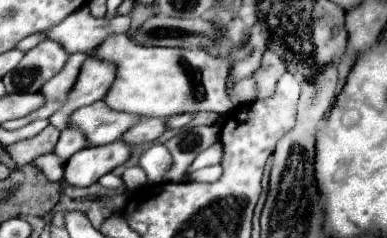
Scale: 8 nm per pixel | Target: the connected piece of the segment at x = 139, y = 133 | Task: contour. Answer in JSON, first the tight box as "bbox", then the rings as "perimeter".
{"bbox":[118,118,166,146],"perimeter":[[[146,118],[146,120],[138,122],[136,126],[128,128],[118,140],[128,144],[128,146],[138,146],[142,142],[156,140],[164,130],[166,128],[164,128],[164,120],[162,118]]]}

